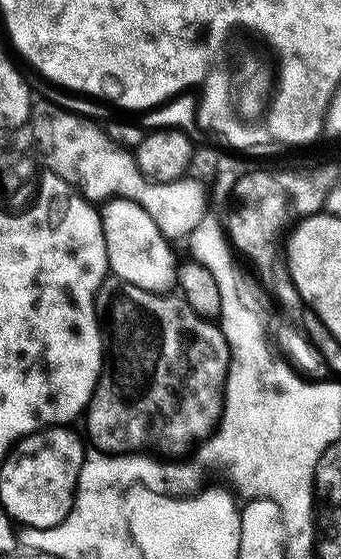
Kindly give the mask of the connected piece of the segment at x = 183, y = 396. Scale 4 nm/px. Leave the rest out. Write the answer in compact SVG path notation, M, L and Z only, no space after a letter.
M115 278L105 279L103 286L100 287L100 289L98 290L98 294L96 295L96 316L100 320L100 334L104 338L104 365L102 366L102 370L100 371L100 377L98 378L98 382L96 383L94 394L90 398L88 407L82 416L82 421L84 420L85 426L88 427L89 437L87 436L87 439L90 441L90 444L90 439L92 439L91 447L95 449L95 451L110 452L113 454L140 454L143 453L145 450L155 450L157 453L180 452L176 454L182 454L185 453L182 451L184 451L186 448L190 447L189 449L191 449L195 442L198 442L203 438L210 436L216 425L220 423L220 415L224 412L224 383L226 382L226 378L228 377L228 343L226 342L226 338L222 334L219 323L213 322L211 319L209 319L209 317L198 315L197 312L193 310L192 307L187 304L187 302L184 301L183 295L172 295L173 294L169 294L168 292L151 292L150 290L142 290L142 286L134 286L130 282L126 282L125 280L117 280Z

